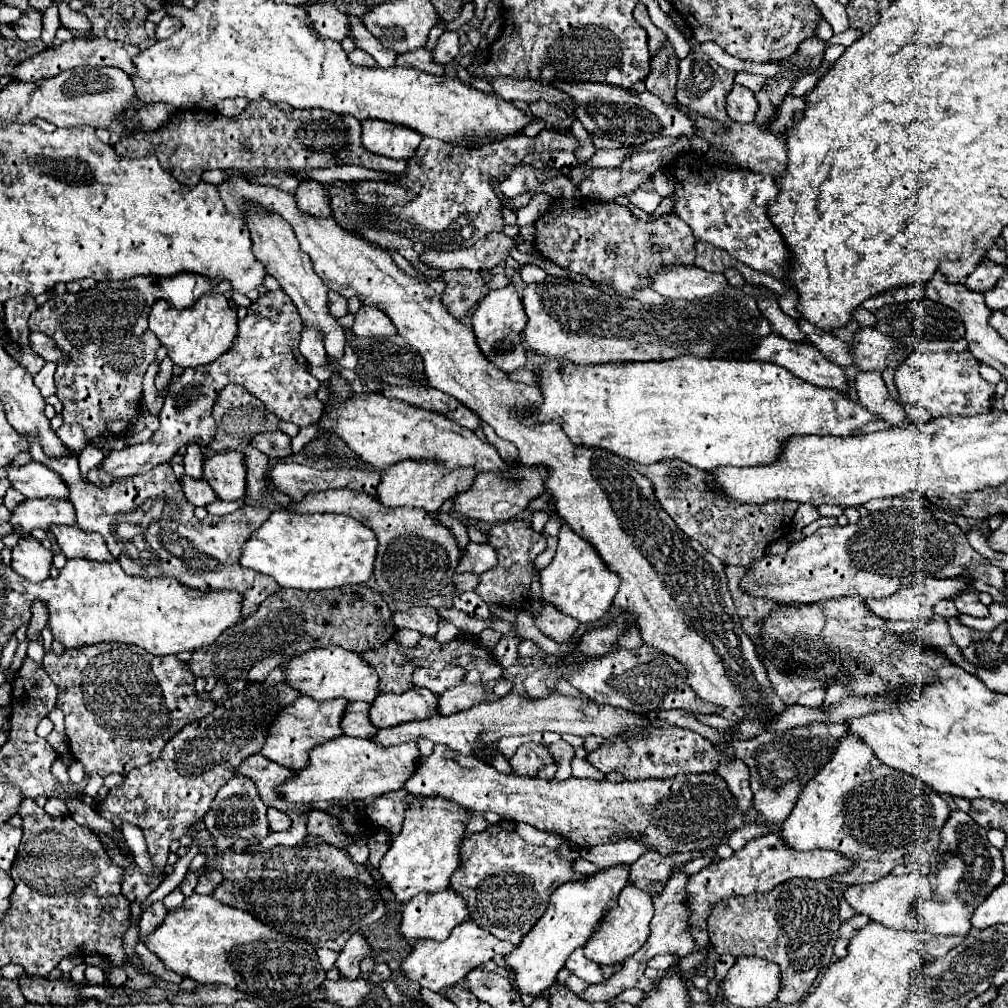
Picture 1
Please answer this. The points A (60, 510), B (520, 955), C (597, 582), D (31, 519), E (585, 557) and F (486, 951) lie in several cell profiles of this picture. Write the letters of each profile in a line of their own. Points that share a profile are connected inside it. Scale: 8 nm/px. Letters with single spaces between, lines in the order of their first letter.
A D
B
C E
F

